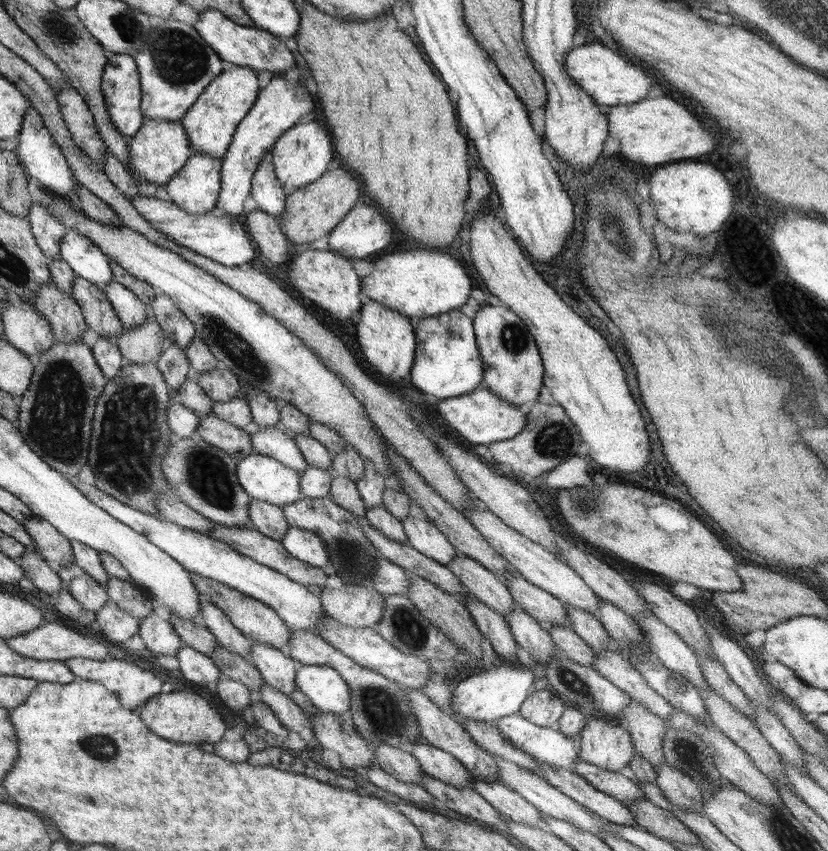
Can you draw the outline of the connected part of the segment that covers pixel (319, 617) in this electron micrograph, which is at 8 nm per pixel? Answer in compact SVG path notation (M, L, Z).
M78 477L71 479L74 486L84 496L88 497L88 500L100 506L100 508L106 513L111 514L116 520L123 521L124 524L131 526L136 532L143 533L148 540L151 540L168 556L174 558L187 571L195 572L204 578L218 581L220 584L224 584L269 606L279 614L279 617L291 630L307 630L314 634L319 632L319 628L323 625L325 612L323 611L319 596L314 595L306 587L290 581L290 578L252 560L252 558L245 554L240 554L240 552L234 550L229 544L212 538L210 534L200 534L195 530L182 528L162 518L144 514L108 496L102 490L98 490L96 486L82 482Z

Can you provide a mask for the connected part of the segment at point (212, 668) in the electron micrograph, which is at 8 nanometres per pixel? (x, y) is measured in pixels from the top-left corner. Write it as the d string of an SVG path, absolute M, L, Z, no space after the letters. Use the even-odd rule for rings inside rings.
M185 644L176 654L179 670L186 680L199 686L208 686L208 684L221 679L220 669L208 655Z

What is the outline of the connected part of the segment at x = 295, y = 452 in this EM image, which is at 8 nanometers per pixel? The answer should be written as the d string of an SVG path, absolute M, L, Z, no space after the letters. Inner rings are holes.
M279 425L260 426L260 431L248 434L255 454L270 457L288 466L298 473L300 478L302 473L308 469L309 465L296 446L293 437L288 436Z

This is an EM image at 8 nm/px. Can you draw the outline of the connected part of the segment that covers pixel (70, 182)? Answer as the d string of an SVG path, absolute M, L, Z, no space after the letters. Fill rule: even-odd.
M30 108L28 116L24 116L22 131L19 132L14 144L16 154L28 177L38 178L48 190L75 201L75 188L78 182L75 180L74 172L71 171L70 164L67 163L67 157L64 156L63 149L56 144L54 137L46 125L43 124L43 120L36 108Z

